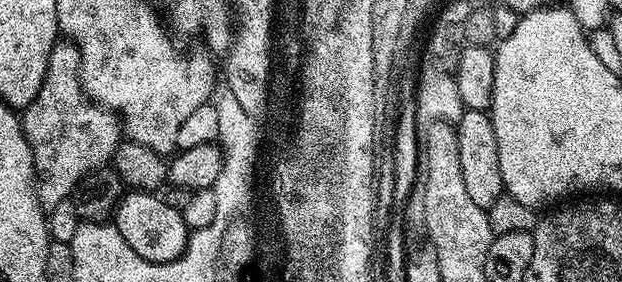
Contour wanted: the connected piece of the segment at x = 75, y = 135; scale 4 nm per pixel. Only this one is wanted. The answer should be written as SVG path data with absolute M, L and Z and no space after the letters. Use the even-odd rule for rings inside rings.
M70 40L56 41L49 52L41 92L21 111L23 134L33 152L35 191L44 211L71 197L75 186L91 170L108 165L121 141L121 119L83 93L79 80L79 49Z

